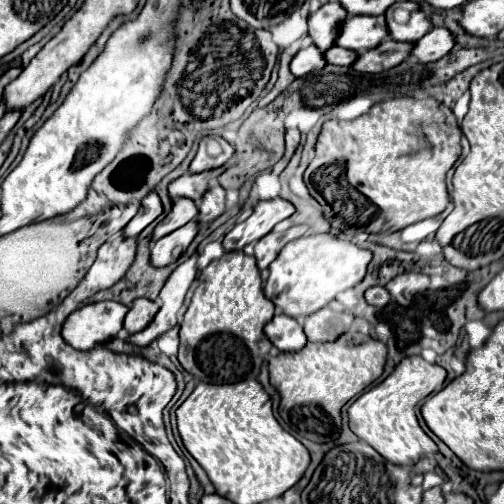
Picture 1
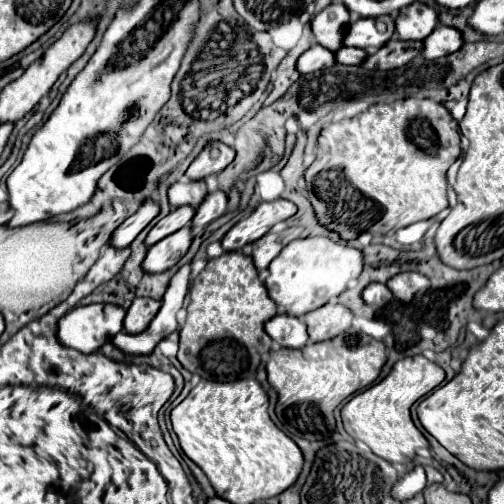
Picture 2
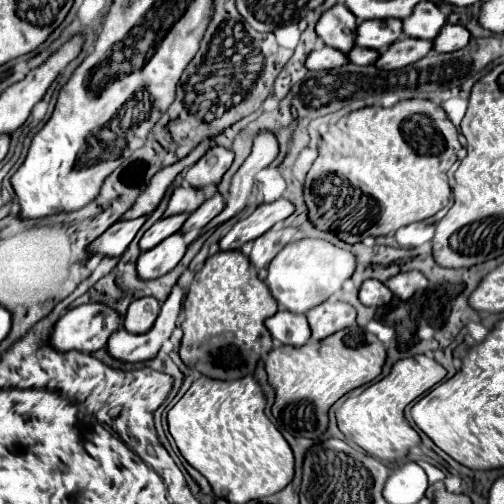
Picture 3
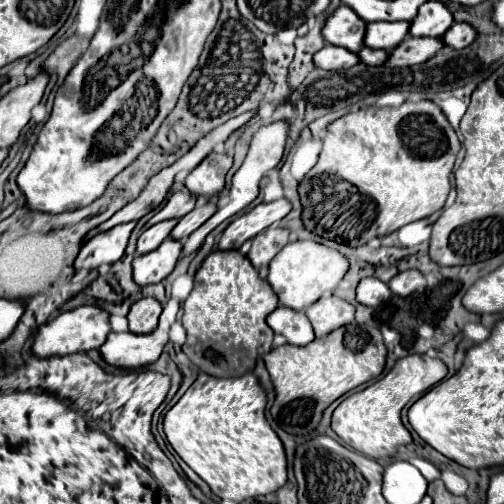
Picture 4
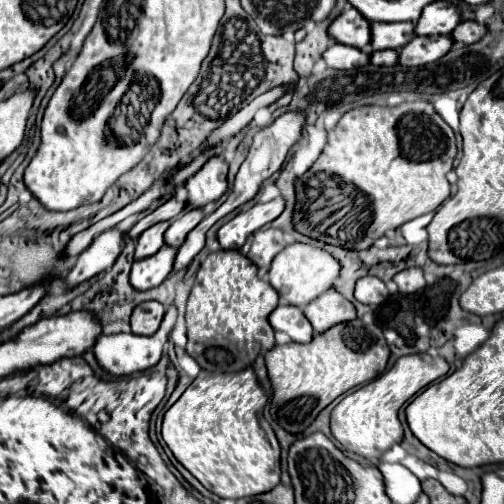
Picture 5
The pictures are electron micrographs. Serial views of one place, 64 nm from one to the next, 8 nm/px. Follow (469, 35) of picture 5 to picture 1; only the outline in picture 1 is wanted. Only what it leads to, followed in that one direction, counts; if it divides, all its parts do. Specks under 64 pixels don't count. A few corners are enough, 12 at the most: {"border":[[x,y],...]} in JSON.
{"border":[[432,28],[412,56],[422,64],[440,60],[456,42],[448,28]]}

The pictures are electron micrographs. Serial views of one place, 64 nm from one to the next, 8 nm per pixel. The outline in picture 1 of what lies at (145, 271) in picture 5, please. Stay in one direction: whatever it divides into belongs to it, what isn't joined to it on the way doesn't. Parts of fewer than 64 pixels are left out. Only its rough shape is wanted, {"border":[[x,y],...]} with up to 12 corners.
{"border":[[196,220],[154,242],[154,268],[176,262],[194,240]]}

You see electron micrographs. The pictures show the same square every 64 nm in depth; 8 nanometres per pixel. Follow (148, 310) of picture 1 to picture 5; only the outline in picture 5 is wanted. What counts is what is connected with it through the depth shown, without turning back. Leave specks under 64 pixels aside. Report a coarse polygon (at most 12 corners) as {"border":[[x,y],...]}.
{"border":[[160,302],[136,306],[130,318],[132,332],[152,336],[164,318]]}

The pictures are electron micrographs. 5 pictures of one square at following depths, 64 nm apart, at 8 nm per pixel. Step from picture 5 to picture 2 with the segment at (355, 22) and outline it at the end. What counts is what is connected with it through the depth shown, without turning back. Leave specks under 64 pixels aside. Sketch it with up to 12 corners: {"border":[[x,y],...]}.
{"border":[[332,2],[312,20],[316,42],[344,46],[350,12]]}

